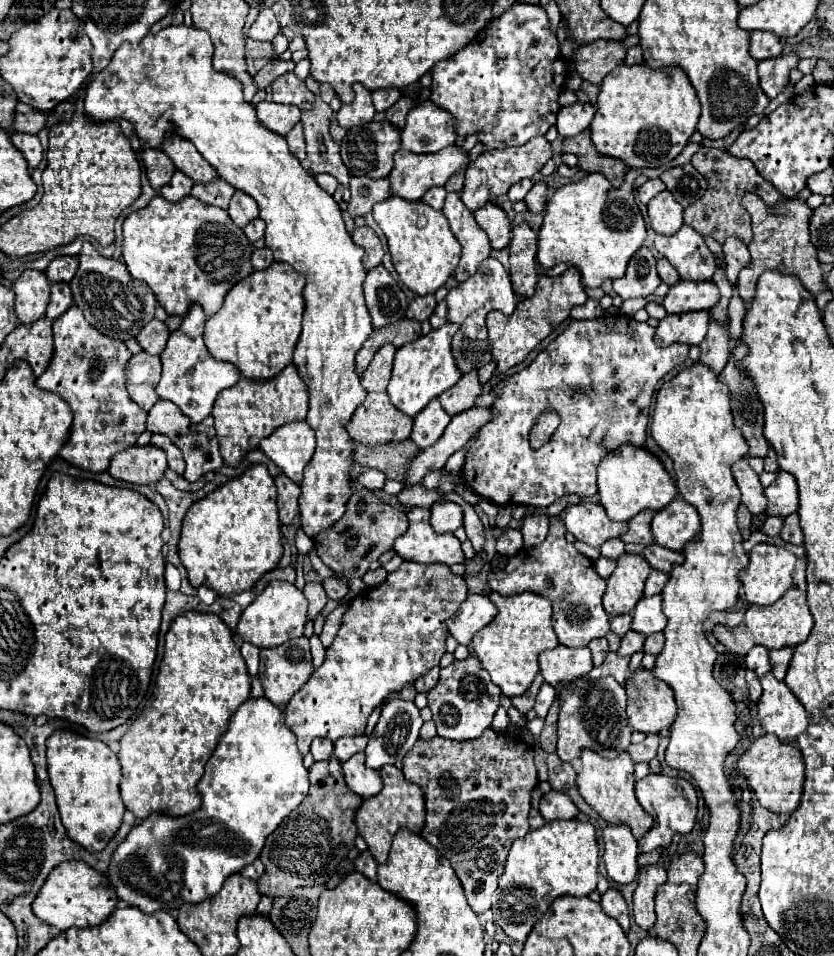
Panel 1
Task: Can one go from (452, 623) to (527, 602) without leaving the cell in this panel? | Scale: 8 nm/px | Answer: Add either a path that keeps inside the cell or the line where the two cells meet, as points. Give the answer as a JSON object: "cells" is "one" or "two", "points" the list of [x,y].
{"cells":"two","points":[[470,645],[473,636],[481,628],[487,626],[497,615],[497,607],[491,602],[489,595]]}

